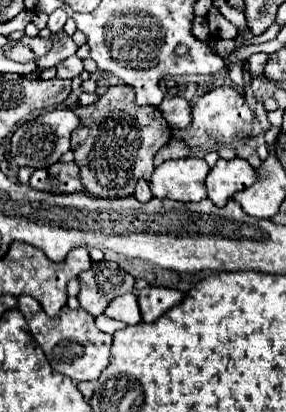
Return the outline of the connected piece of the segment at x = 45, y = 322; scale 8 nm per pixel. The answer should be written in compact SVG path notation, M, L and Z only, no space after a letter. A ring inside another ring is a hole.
M20 295L18 297L18 309L26 317L30 333L34 335L34 339L42 347L42 351L44 351L48 363L52 365L52 369L70 377L74 383L96 381L100 377L100 373L108 365L112 335L96 329L94 317L88 311L62 307L56 317L48 317L44 313L44 309L40 307L40 303L30 295Z

